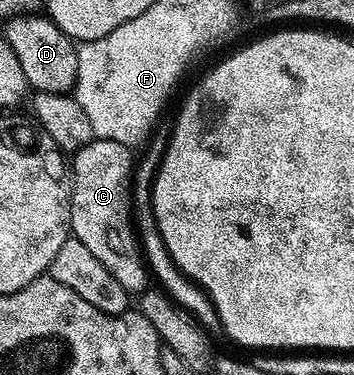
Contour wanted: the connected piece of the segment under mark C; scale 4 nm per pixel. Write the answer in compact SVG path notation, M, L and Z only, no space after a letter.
M93 138L86 145L80 147L71 159L71 182L73 192L69 198L71 217L69 230L72 238L83 241L88 251L99 261L103 261L103 269L123 285L123 289L130 293L140 293L150 286L151 275L147 270L141 244L137 242L137 233L133 226L133 213L131 210L131 180L135 170L135 155L127 145L119 145L119 141Z

